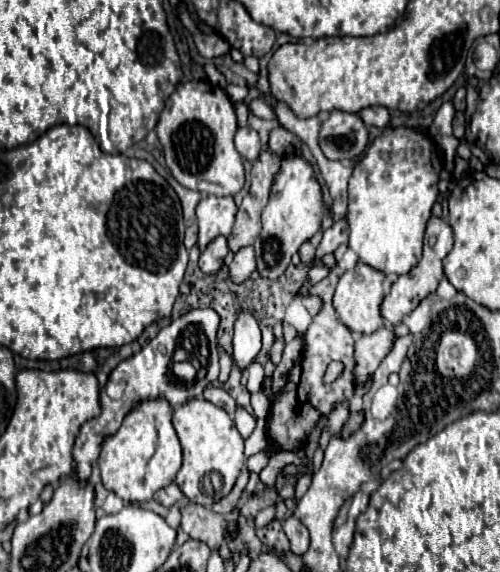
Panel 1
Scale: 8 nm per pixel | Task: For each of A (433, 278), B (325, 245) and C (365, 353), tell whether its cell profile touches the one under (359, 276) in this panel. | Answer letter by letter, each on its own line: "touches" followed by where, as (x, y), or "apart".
A: touches (383, 300)
B: apart
C: touches (373, 332)

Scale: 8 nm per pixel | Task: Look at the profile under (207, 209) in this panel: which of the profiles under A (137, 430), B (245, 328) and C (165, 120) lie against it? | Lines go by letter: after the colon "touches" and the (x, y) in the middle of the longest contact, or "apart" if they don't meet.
A: apart
B: apart
C: touches (218, 195)

